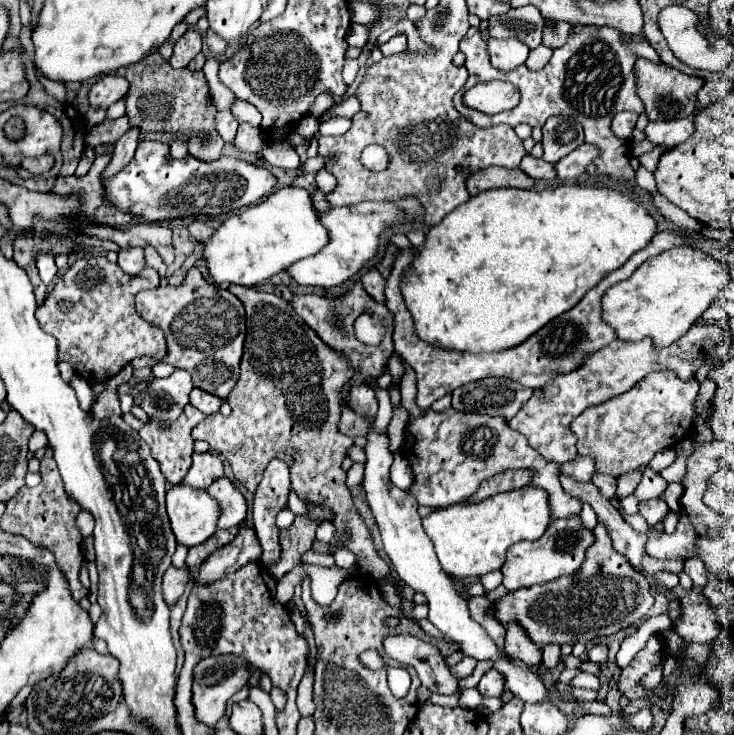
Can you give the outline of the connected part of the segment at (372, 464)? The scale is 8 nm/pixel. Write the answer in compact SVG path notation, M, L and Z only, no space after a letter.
M375 428L367 434L367 464L365 464L365 492L367 502L371 506L371 512L377 520L379 532L383 536L383 546L387 556L391 558L393 570L397 576L415 592L425 594L429 604L429 622L433 622L445 636L449 636L453 642L461 646L463 656L471 656L479 662L493 662L495 670L503 674L505 678L505 692L511 692L513 696L519 696L523 702L539 702L539 700L551 700L551 692L545 688L539 674L531 672L529 668L521 668L517 662L505 658L503 652L499 652L495 640L485 632L481 624L471 620L469 608L463 596L457 594L453 588L451 576L447 576L439 564L439 558L435 554L435 548L431 540L427 540L427 534L421 528L421 518L417 514L417 500L411 496L411 492L397 488L389 480L389 466L393 462L393 454L389 452L389 438L375 434Z

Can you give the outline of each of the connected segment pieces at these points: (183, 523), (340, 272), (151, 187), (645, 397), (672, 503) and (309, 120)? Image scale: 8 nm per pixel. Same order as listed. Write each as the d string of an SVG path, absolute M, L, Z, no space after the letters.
M179 484L167 492L167 514L177 542L191 548L213 536L219 504L215 504L205 490Z
M401 200L399 204L395 202L361 202L355 206L345 206L345 208L329 208L325 212L317 212L319 222L327 228L329 232L329 242L325 248L321 248L317 254L303 258L285 272L303 286L321 286L321 288L331 288L347 282L353 278L365 262L369 262L377 254L377 240L385 228L395 228L395 226L409 226L415 216L421 214L423 208L419 208L417 200Z
M141 142L135 152L135 160L127 164L123 172L105 180L107 198L121 210L133 216L145 218L147 222L185 218L185 216L219 216L233 210L257 204L261 198L269 196L277 178L271 170L237 160L233 156L221 156L215 162L201 162L193 156L175 160L169 156L169 146L163 142Z
M653 372L625 394L581 412L581 416L571 422L571 432L577 438L577 452L591 456L601 474L619 478L633 472L649 464L659 450L665 450L691 434L697 392L699 382L695 378L683 382L675 380L671 372Z
M669 482L667 488L665 488L665 492L663 492L659 498L663 498L663 500L667 502L667 506L669 506L671 512L679 512L679 510L681 510L681 506L679 506L681 494L683 494L683 484L679 484L679 482Z
M305 116L297 126L295 126L295 132L297 134L315 134L319 130L319 116Z

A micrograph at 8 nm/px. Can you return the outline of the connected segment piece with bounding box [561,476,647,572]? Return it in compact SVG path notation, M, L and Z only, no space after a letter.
M561 476L561 486L567 494L591 504L593 512L597 514L597 522L603 524L611 536L613 548L625 556L625 560L639 572L643 572L643 558L645 558L645 544L647 544L647 536L635 532L625 520L623 516L611 506L611 502L607 498L603 498L599 494L599 490L587 482L587 484L579 484L577 480L567 480L567 476Z

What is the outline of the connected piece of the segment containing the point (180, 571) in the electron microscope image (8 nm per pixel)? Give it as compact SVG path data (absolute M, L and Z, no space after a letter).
M169 566L169 570L163 574L163 596L169 606L173 606L175 600L179 600L189 580L191 580L191 572L187 566L185 568Z

